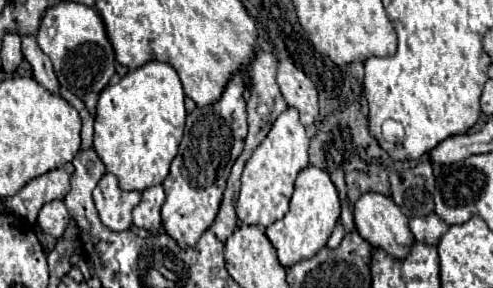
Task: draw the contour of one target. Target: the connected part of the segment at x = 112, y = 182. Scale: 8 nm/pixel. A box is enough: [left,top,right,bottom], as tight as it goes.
[93,173,141,231]

